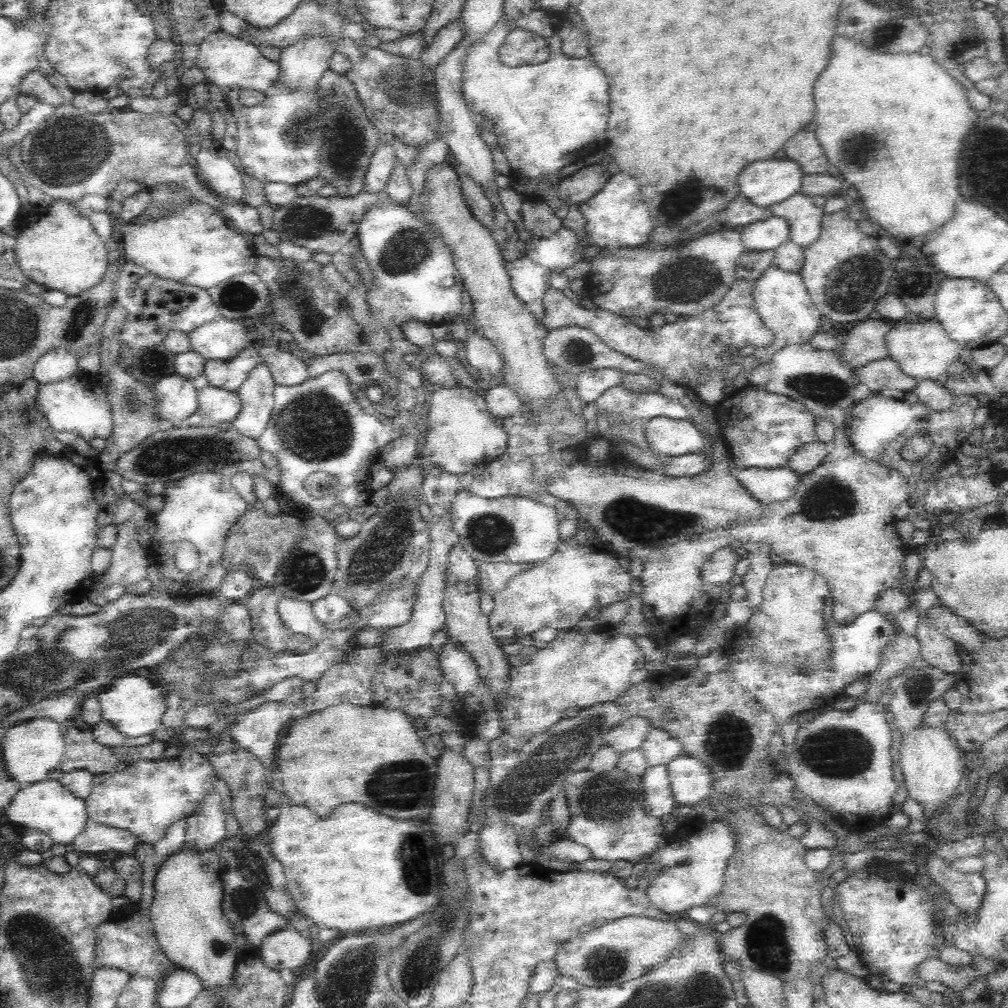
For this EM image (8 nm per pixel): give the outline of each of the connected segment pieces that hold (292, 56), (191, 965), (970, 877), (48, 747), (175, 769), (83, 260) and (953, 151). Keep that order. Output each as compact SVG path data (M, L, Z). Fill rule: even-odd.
M320 33L305 35L293 46L281 50L279 65L283 81L294 90L312 90L323 72L330 68L334 53L328 37Z
M184 845L177 853L171 854L159 868L154 880L155 891L149 913L159 949L171 962L174 962L174 965L192 972L202 981L203 990L213 994L230 990L236 978L239 952L231 922L222 911L224 887L220 880L218 850L198 851L190 845Z
M934 854L925 860L926 876L936 882L937 888L947 894L960 912L973 915L982 906L987 888L978 872L960 872L951 863Z
M42 717L30 719L5 730L2 742L2 759L10 779L18 782L20 790L40 782L57 768L65 751L65 739L60 732L60 723Z
M185 744L174 757L162 757L162 760L138 760L130 766L115 767L110 772L94 775L92 792L85 798L86 812L92 822L129 830L138 837L139 842L153 846L164 838L165 832L177 820L187 819L194 814L202 801L210 793L214 793L214 782L217 778L209 755L203 755Z
M55 199L46 214L18 233L14 249L16 261L28 280L72 297L102 280L109 264L104 244L88 217L81 214L72 202Z
M836 38L832 46L832 58L826 70L820 74L816 86L814 86L814 102L816 102L816 136L822 147L828 164L836 166L844 183L850 182L852 186L858 189L859 196L866 206L868 216L879 224L879 230L888 230L896 241L910 241L913 238L924 237L924 234L940 228L944 222L948 222L954 214L954 204L956 198L960 196L958 190L958 164L960 164L960 152L964 146L964 138L970 134L972 126L976 124L978 116L976 110L968 101L967 89L956 81L948 72L948 64L938 64L934 62L931 56L922 56L922 54L880 54L878 51L870 49L852 38Z

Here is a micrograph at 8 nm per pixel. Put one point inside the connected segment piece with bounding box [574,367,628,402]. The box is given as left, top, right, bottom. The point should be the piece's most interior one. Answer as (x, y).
(590, 384)

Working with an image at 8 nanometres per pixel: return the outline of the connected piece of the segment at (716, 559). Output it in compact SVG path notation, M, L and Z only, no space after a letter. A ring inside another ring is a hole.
M729 545L718 548L704 563L701 577L704 583L725 586L735 574L736 563L740 560L736 550Z

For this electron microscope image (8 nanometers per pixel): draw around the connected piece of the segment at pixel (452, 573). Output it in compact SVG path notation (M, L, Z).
M460 543L450 549L447 560L446 580L451 586L476 583L477 564Z

